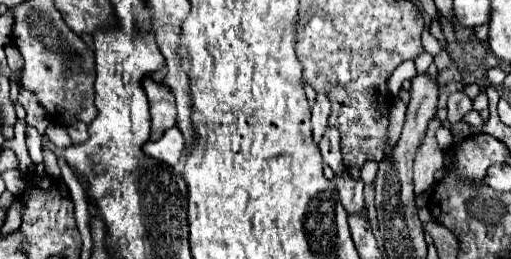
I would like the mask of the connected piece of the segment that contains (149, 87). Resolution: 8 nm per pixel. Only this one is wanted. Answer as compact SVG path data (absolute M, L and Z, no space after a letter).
M151 77L143 79L143 89L151 107L151 139L159 139L169 127L177 123L175 97L163 83L155 83Z

